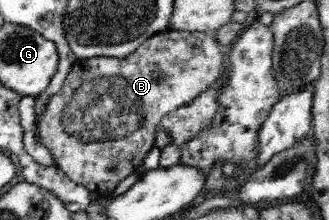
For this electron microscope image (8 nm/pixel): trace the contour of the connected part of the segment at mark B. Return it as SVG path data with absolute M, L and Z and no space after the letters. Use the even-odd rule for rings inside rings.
M166 30L144 40L138 48L123 59L95 57L76 60L61 90L47 102L41 121L36 122L35 141L48 147L55 166L72 182L81 184L97 196L113 192L119 180L131 172L142 170L144 155L155 147L161 118L217 84L227 70L224 67L226 54L213 33Z

